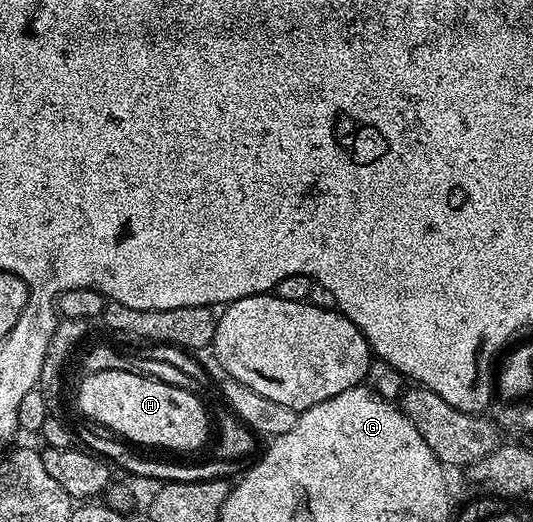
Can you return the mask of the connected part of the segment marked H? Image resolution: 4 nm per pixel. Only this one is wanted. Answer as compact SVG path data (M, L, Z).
M101 370L82 377L79 408L91 420L104 424L116 437L132 445L172 448L175 452L195 452L209 440L209 416L196 393L177 390L165 382L125 374L125 370Z

